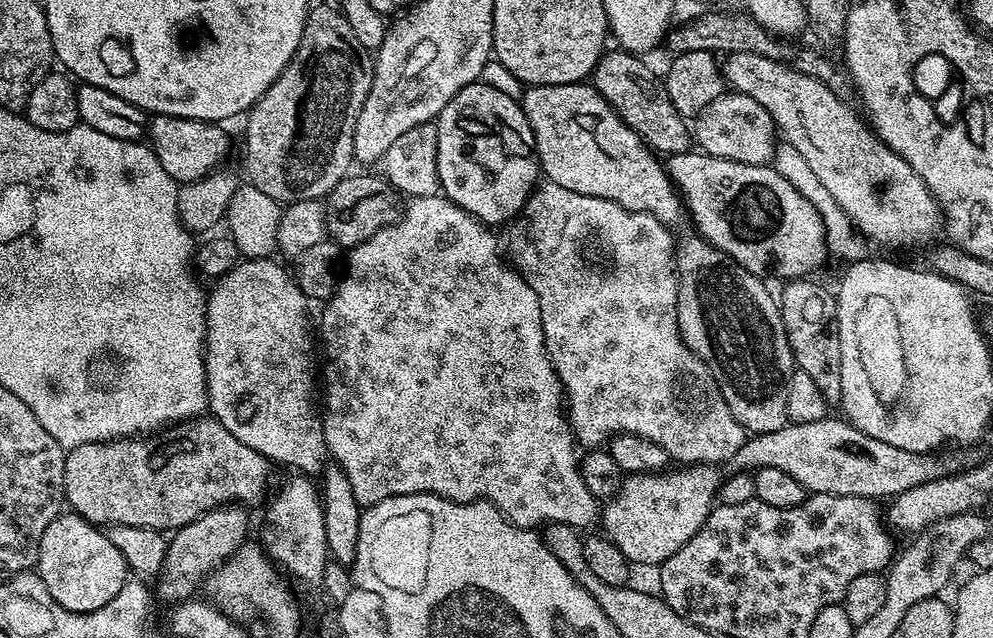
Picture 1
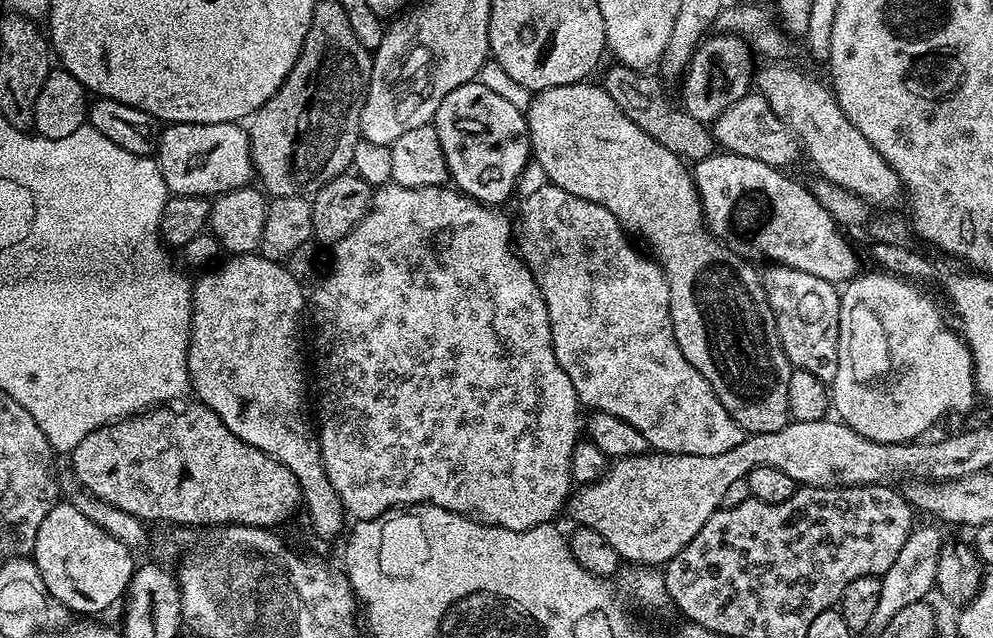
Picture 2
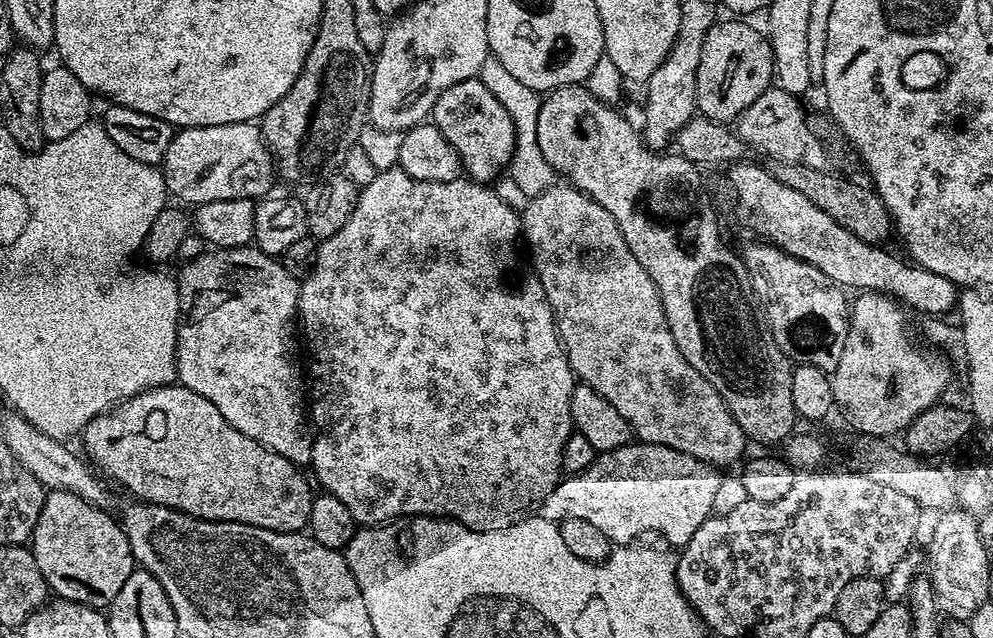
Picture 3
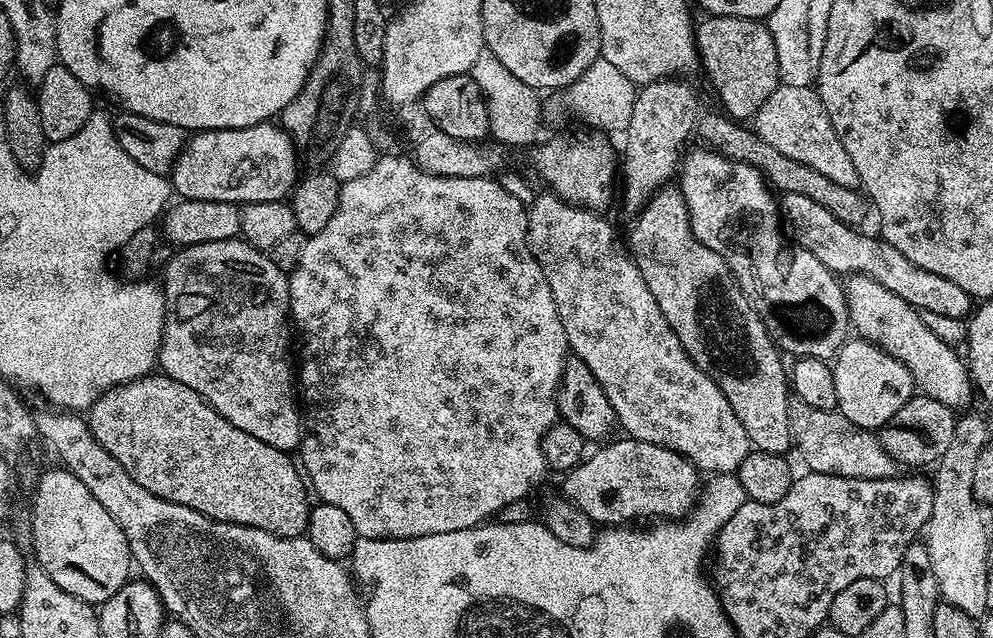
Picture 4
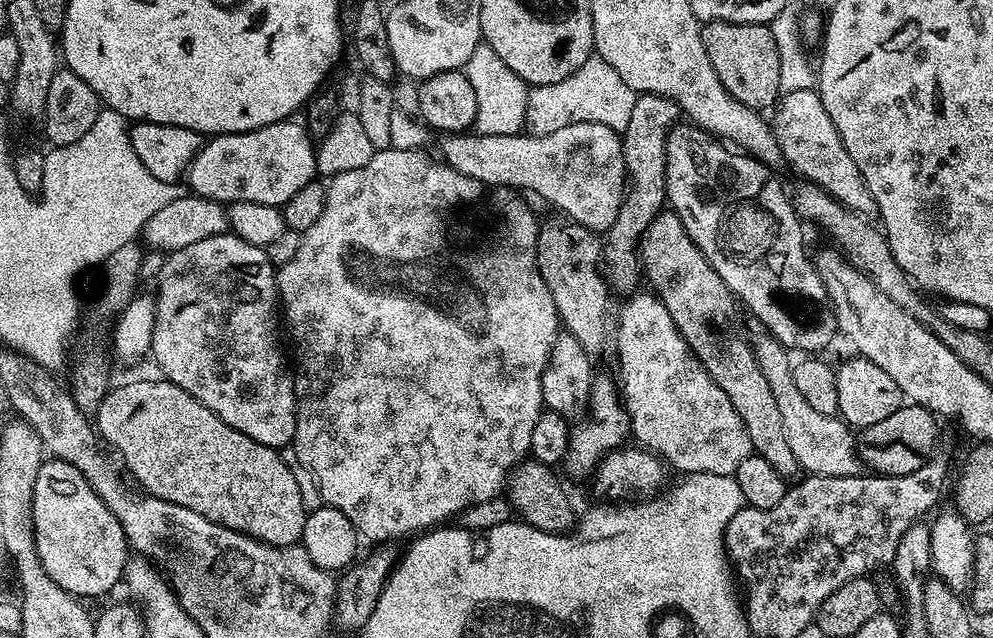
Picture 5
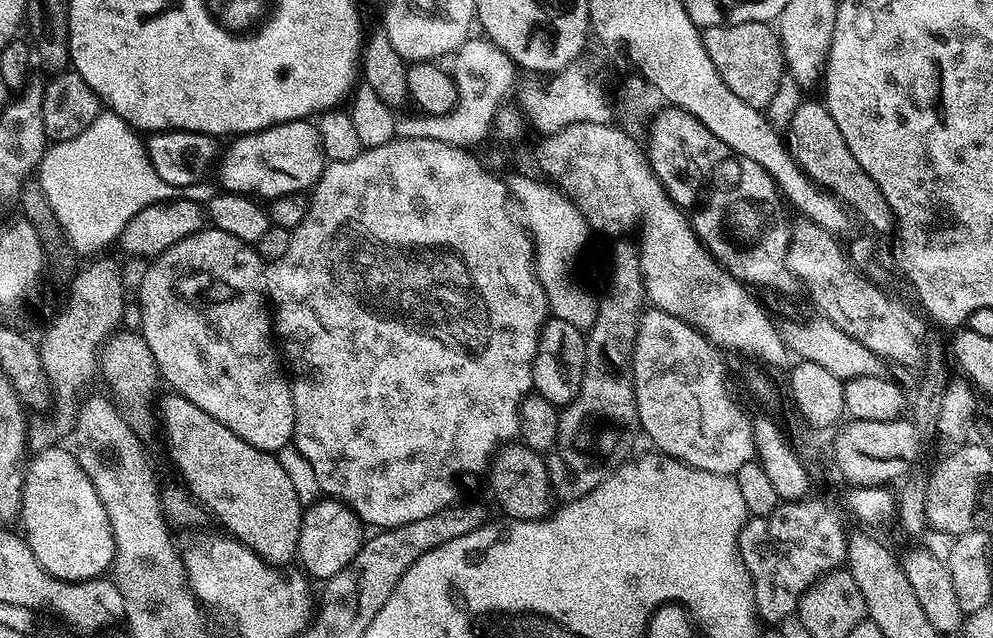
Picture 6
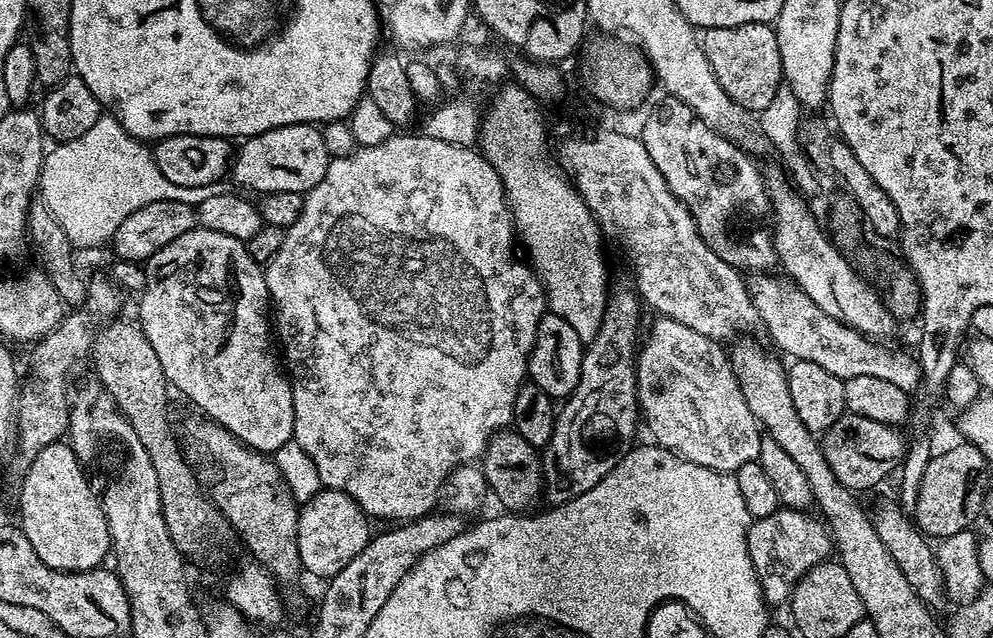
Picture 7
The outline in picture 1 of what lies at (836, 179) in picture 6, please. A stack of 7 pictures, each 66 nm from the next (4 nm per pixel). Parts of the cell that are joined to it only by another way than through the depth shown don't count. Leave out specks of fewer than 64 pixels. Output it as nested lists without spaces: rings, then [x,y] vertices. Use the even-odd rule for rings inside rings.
[[[725,92],[703,108],[694,122],[694,138],[699,149],[708,155],[746,165],[769,165],[778,143],[776,124],[769,111],[749,95],[733,92]]]

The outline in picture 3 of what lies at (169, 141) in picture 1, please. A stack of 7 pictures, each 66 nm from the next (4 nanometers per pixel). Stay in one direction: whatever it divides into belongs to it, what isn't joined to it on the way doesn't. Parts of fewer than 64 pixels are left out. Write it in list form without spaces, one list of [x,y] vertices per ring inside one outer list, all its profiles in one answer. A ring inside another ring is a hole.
[[[252,122],[179,129],[166,146],[162,171],[168,196],[184,206],[234,198],[255,201],[273,191],[272,179],[278,176],[268,143]]]

